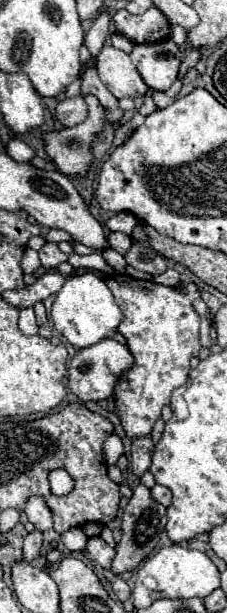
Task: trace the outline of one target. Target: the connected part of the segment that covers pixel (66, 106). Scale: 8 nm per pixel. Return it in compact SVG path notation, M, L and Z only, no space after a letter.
M72 97L72 99L64 99L58 103L56 107L56 119L64 125L64 127L74 127L78 123L82 123L88 115L88 107L84 103L84 97Z

